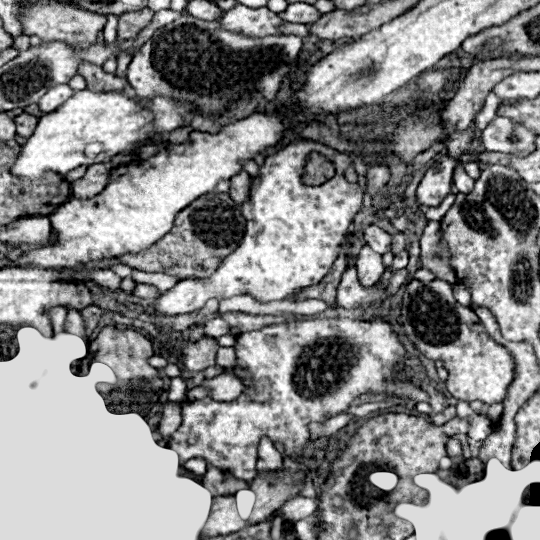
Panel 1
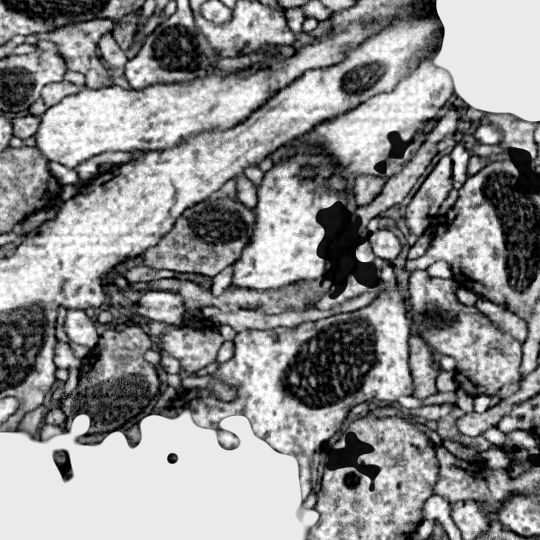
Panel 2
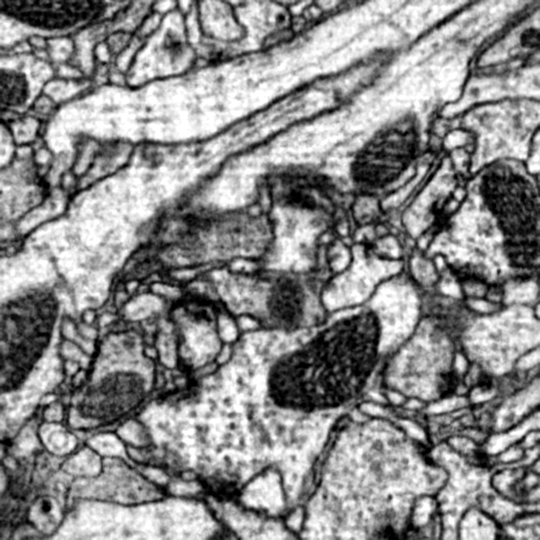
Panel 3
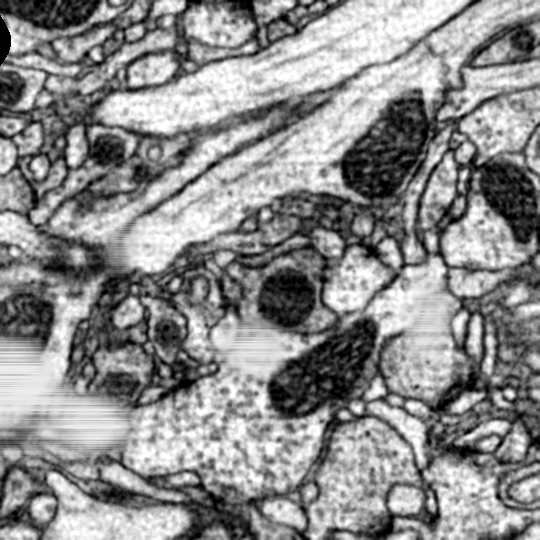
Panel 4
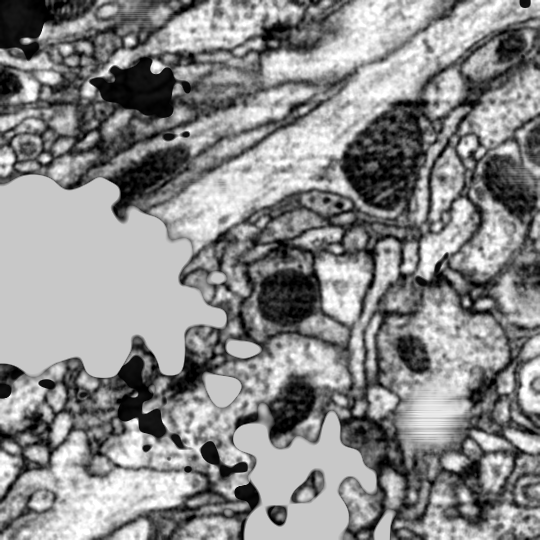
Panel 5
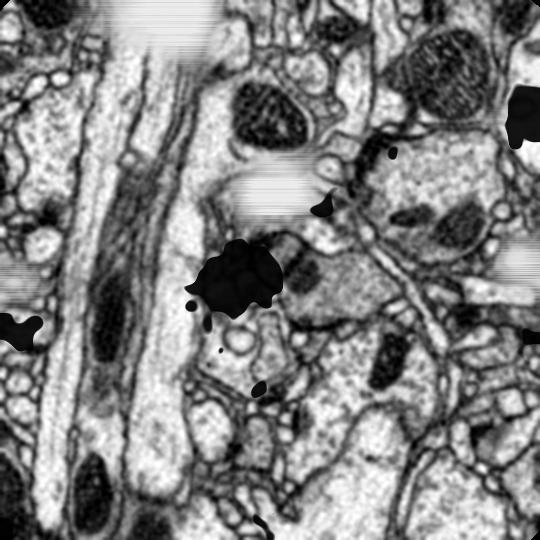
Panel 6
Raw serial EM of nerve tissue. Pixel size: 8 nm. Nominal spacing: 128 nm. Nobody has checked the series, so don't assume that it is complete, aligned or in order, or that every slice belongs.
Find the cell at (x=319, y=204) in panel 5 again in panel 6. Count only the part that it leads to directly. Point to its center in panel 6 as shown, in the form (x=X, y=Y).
(x=225, y=201)

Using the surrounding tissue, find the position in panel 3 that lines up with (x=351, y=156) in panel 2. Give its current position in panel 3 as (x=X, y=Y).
(x=351, y=156)

